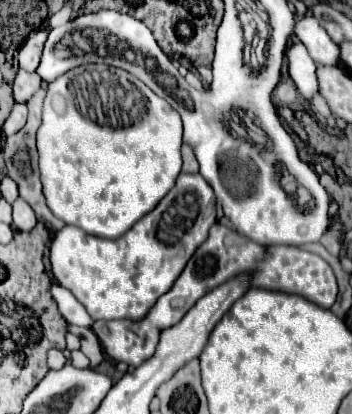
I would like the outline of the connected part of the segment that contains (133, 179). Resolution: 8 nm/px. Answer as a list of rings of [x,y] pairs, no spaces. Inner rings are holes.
[[[66,73],[48,85],[42,125],[38,129],[40,177],[50,211],[66,225],[80,227],[90,235],[106,239],[122,237],[138,219],[150,213],[174,187],[182,169],[182,119],[178,111],[172,109],[162,97],[152,93],[152,89],[148,89],[140,79],[128,75],[122,81],[126,91],[132,91],[134,95],[132,117],[128,119],[130,127],[96,125],[94,121],[82,117],[68,89],[68,85],[72,83],[72,75]]]

